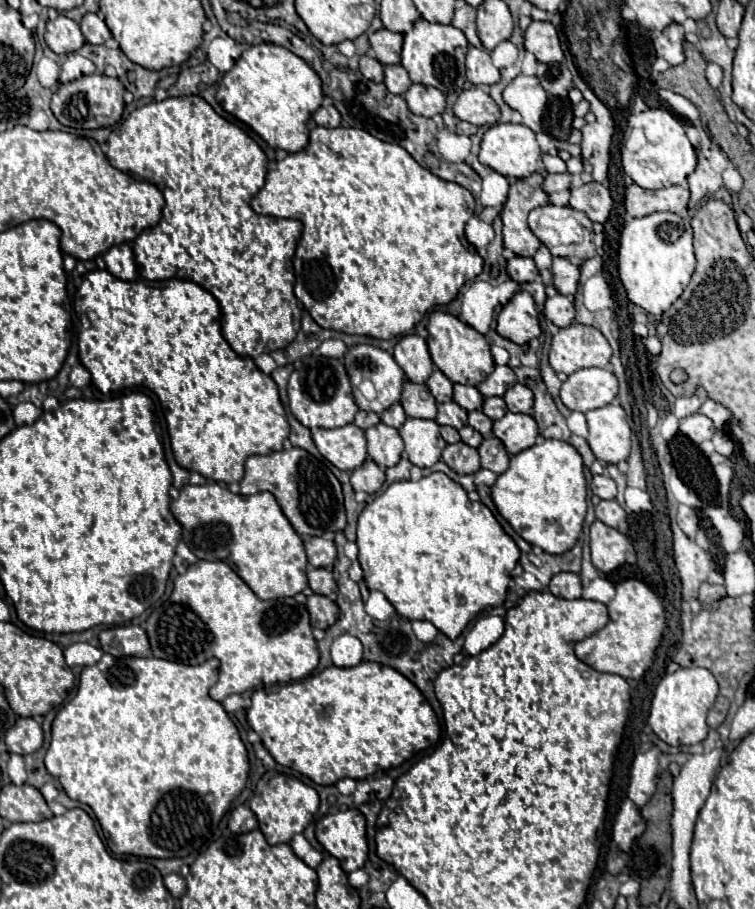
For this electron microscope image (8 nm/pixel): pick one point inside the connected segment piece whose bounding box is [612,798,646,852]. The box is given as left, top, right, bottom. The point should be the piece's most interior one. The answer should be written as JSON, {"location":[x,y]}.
{"location":[629,824]}

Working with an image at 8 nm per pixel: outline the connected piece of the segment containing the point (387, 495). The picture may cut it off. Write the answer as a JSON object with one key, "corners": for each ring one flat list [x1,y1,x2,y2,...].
{"corners":[[432,472,418,482,404,480,390,484,358,516,356,544,366,586,380,590,400,616,428,620,450,640,456,640,482,610,504,604,510,572,520,558,520,548,504,532,494,514,482,502,472,502,466,490,444,472]]}

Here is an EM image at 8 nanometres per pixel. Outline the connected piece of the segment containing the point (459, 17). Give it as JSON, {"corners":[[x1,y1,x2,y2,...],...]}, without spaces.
{"corners":[[470,4,458,6,454,20,452,20,452,26,460,28,472,46,476,46,476,48,482,46,478,40,478,34,476,34,476,8,474,6,470,6]]}

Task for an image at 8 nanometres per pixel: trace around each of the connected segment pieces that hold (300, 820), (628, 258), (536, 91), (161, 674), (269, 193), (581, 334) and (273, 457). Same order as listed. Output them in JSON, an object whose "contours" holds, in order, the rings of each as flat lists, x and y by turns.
{"contours":[[[274,774,268,780,264,776,258,782,250,808,258,816,260,830,264,832,268,844,282,844,282,842,290,842,294,834,300,834,310,824,310,820,318,812,318,804,320,804,318,792,312,786,304,784,302,780,298,780,294,776]],[[656,212,630,220,620,238,618,272,628,298,648,314,664,314,684,292,696,268,692,248,692,226,688,218,672,212]],[[516,76,504,90,504,100,510,108,522,114,522,124,532,128,534,132,540,130,540,120,544,106,548,102,548,94,542,88,536,76]],[[104,654,102,660,106,660,106,670,102,670,98,664,86,666,80,674,80,684,78,684,76,696,66,706,60,708,60,712,56,714,56,718,52,722,52,742,50,742,50,748,44,758,48,772,64,786,66,794,72,800,84,802,94,810,94,814,102,826,102,832,106,836,106,844,116,856,132,854,132,856,144,856,144,858,182,858,192,852,204,850,210,844,212,834,218,828,218,822,230,810,232,800,244,790,246,780,248,780,248,770,250,770,248,752,240,740,236,724,226,714,224,706,220,702,212,700,208,694,208,690,218,682,218,660,210,658,198,666,168,662,168,660,154,658,154,656,150,656,150,658,134,658,134,656,114,658,110,654]],[[314,126,310,130,310,144,304,150,288,154,284,160,280,160,276,164,276,168,266,174,266,184,252,200,252,210,258,214,268,214,268,216,276,216,276,218,294,218,304,224,302,238,298,242,296,254,294,254,294,272,296,272,294,292,296,292,296,298,302,300,302,304,306,306,306,310,310,312,314,322,322,328,330,328,330,330,338,330,338,332,346,332,346,334,364,334,364,336,382,338,382,340,390,340,390,338,408,334,424,318,424,314,430,308,452,302,456,298,458,290,462,288,462,284,476,278,482,272,484,260,480,258,476,248,464,236,464,226,470,220,470,216,474,214,474,206,476,206,476,202,474,202,474,196,470,194,470,190,462,188,456,182,446,182,446,180,434,176,428,168,422,168,402,146,382,142,382,140,374,138,372,134,368,134,366,130,342,128,342,126,340,128]],[[572,322,560,328,550,346,550,364,556,372,572,374,580,368,606,368,610,364,612,348,604,334,594,326]],[[302,448,282,450,266,456,250,456,246,460,246,474,240,482,240,494,256,494,268,490,276,496,282,512,298,534,324,536,346,526,344,496,338,478,332,474,326,460,318,460]]]}

